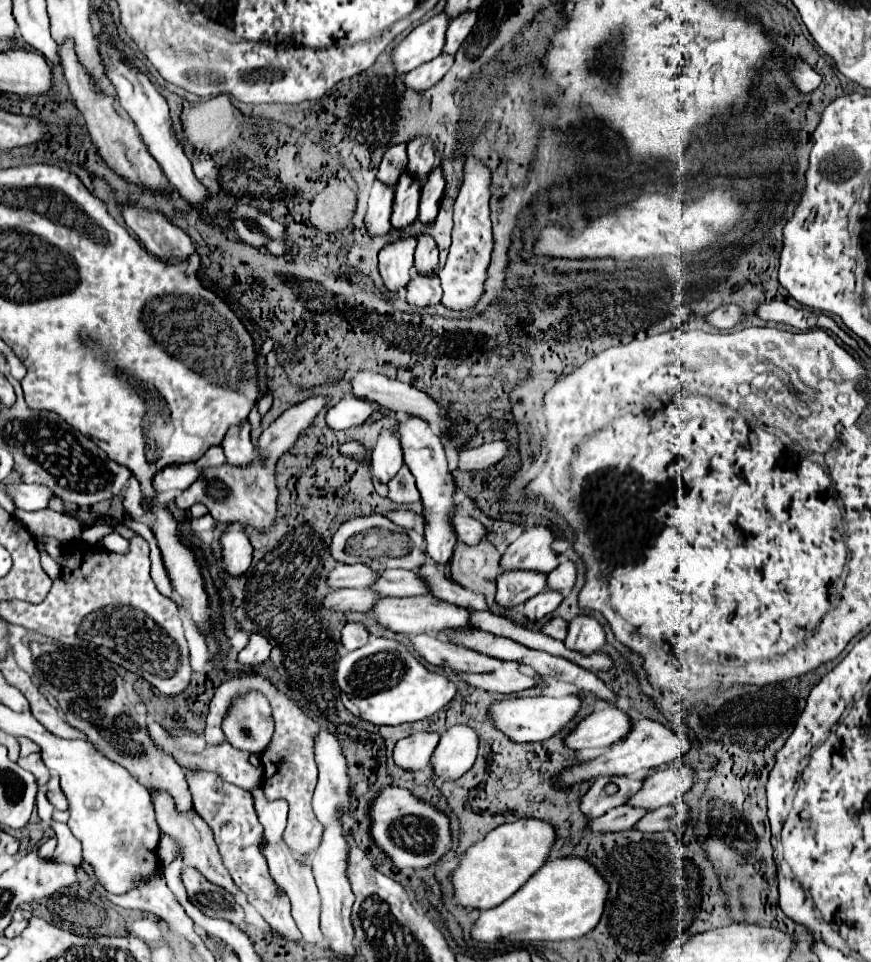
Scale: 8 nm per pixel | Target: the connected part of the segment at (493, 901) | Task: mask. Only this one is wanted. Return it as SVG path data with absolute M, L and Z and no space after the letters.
M526 817L496 827L460 859L452 877L458 903L472 909L490 909L504 903L548 861L554 843L556 829L542 819Z

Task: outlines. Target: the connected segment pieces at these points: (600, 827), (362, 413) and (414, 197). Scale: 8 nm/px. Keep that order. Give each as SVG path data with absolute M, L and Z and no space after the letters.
M616 807L610 809L606 815L596 817L590 821L590 827L594 831L624 831L624 829L632 829L648 811L640 811L640 807Z
M350 393L338 405L328 409L328 419L326 421L332 429L358 427L358 425L364 425L372 417L374 409L376 409L374 403L368 403L366 399L356 399Z
M400 175L400 183L396 183L396 197L394 197L394 211L392 211L392 217L390 217L390 223L394 229L402 229L406 225L410 225L416 217L418 217L418 199L420 199L420 189L422 189L422 183L416 183L412 177L406 175Z

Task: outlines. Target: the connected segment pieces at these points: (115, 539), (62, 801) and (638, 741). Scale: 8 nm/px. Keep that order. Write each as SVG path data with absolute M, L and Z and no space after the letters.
M116 532L101 538L101 542L107 550L119 554L125 554L129 550L129 541Z
M56 775L54 777L50 777L50 781L48 781L48 791L46 791L46 797L48 797L48 801L56 807L56 809L60 809L60 811L64 811L64 809L68 809L68 801L66 801L66 795L62 793L62 789L60 789L60 781L56 779Z
M634 719L634 727L630 735L624 741L618 741L612 745L612 749L594 761L582 763L578 767L566 769L560 773L560 785L568 787L578 781L586 781L590 777L600 777L600 775L636 775L638 771L662 767L664 763L674 763L682 753L692 749L692 737L690 735L678 735L676 731L664 727L662 723L656 723L652 719Z

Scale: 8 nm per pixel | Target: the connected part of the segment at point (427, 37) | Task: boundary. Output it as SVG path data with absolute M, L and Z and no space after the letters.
M438 13L426 23L412 29L412 33L392 51L398 73L408 73L418 65L434 59L444 49L444 35L448 31L448 15Z

